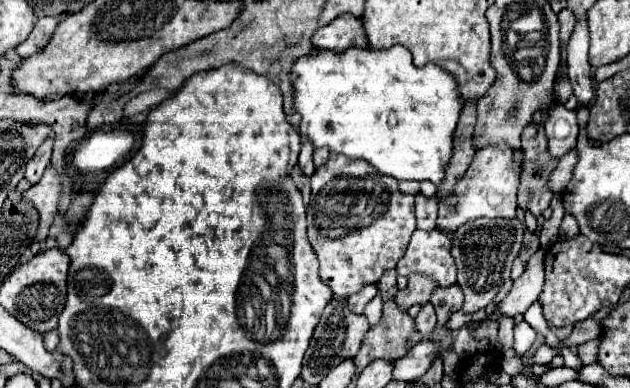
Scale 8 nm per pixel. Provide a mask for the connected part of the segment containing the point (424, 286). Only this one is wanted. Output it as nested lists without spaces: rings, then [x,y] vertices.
[[[414,273],[414,275],[408,277],[406,289],[398,291],[394,299],[398,301],[398,307],[402,311],[408,311],[412,305],[424,305],[424,303],[428,303],[428,299],[430,299],[430,295],[432,295],[432,291],[436,287],[438,285],[434,283],[434,279],[428,279],[424,275]]]

